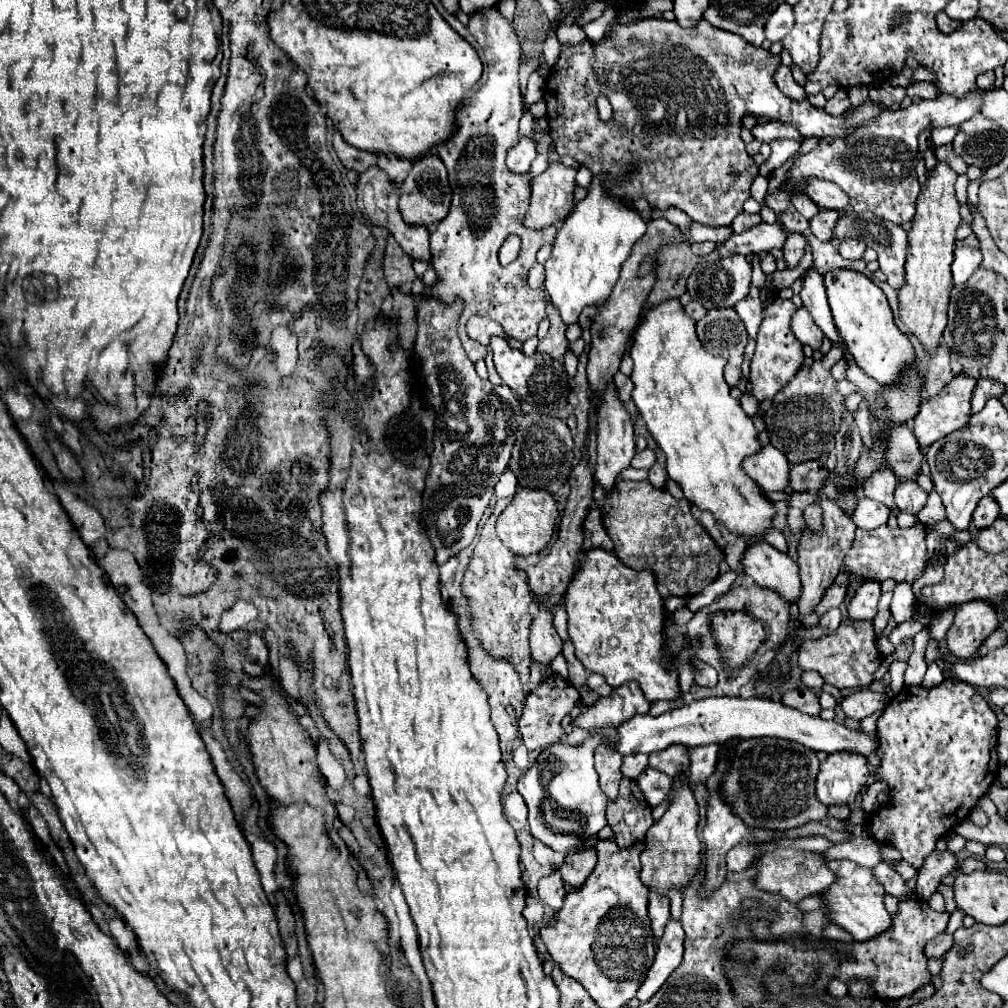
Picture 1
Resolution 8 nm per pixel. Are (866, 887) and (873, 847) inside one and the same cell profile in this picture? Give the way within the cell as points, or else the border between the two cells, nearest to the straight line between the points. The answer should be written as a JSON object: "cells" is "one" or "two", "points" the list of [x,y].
{"cells":"two","points":[[827,862],[836,859],[852,860],[853,862],[855,862],[855,864],[858,864],[859,866],[872,869]]}

